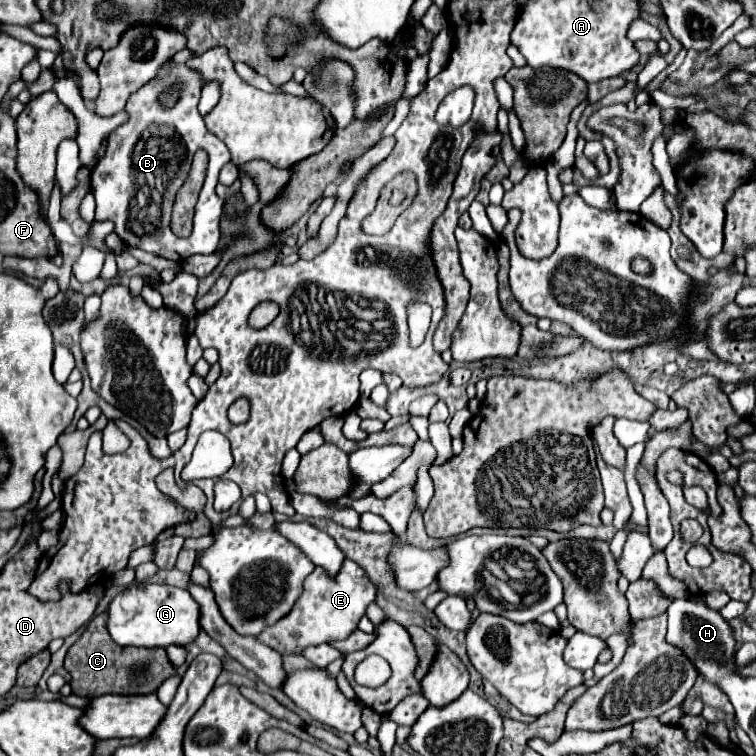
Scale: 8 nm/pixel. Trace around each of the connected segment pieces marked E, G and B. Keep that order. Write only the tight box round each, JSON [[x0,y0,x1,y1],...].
[[258,558,378,654],[106,584,200,648],[92,62,230,262]]

